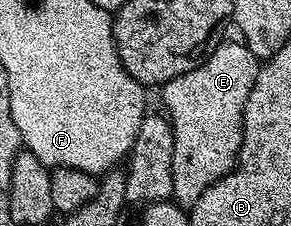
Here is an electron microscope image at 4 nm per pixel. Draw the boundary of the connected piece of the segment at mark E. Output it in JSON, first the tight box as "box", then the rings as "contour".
{"box":[161,42,260,206],"contour":[[[241,42],[235,44],[219,43],[218,47],[192,70],[172,78],[161,85],[162,104],[165,115],[171,124],[174,135],[172,150],[172,192],[173,199],[182,206],[193,206],[200,194],[208,190],[208,186],[227,176],[238,163],[238,151],[242,145],[242,115],[248,102],[248,94],[252,90],[255,78],[258,77],[260,61],[247,50]]]}

